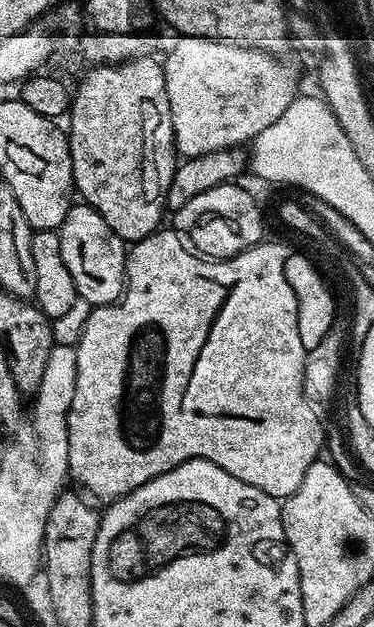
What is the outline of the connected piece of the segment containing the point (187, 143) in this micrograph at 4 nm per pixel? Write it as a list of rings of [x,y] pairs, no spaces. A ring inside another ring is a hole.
[[[179,36],[177,40],[170,54],[164,57],[162,70],[168,87],[168,107],[172,107],[174,147],[183,158],[208,157],[211,153],[222,153],[253,142],[266,127],[276,123],[299,92],[293,71],[262,50],[232,45],[228,41],[212,41],[207,37]]]

